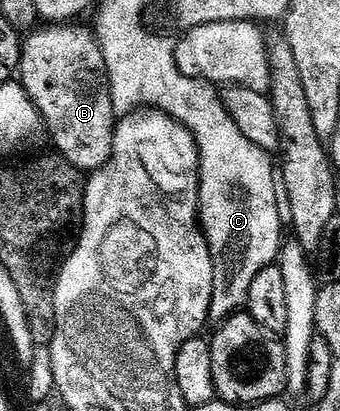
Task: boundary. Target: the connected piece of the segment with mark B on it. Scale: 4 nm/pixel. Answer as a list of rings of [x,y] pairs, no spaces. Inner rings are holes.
[[[48,25],[45,31],[36,29],[23,40],[18,79],[39,113],[46,131],[52,134],[59,154],[85,173],[95,173],[108,164],[112,142],[116,136],[118,116],[108,88],[108,70],[99,42],[91,30],[76,25]]]

